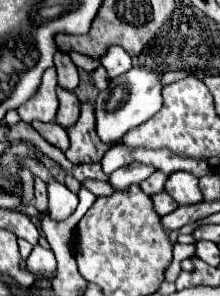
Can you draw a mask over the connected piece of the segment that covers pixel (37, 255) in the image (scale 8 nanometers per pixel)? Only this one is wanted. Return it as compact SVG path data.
M40 244L34 246L34 250L30 252L26 266L30 272L34 274L44 274L44 272L54 272L56 270L56 260L54 254L50 252L50 248L44 248Z

